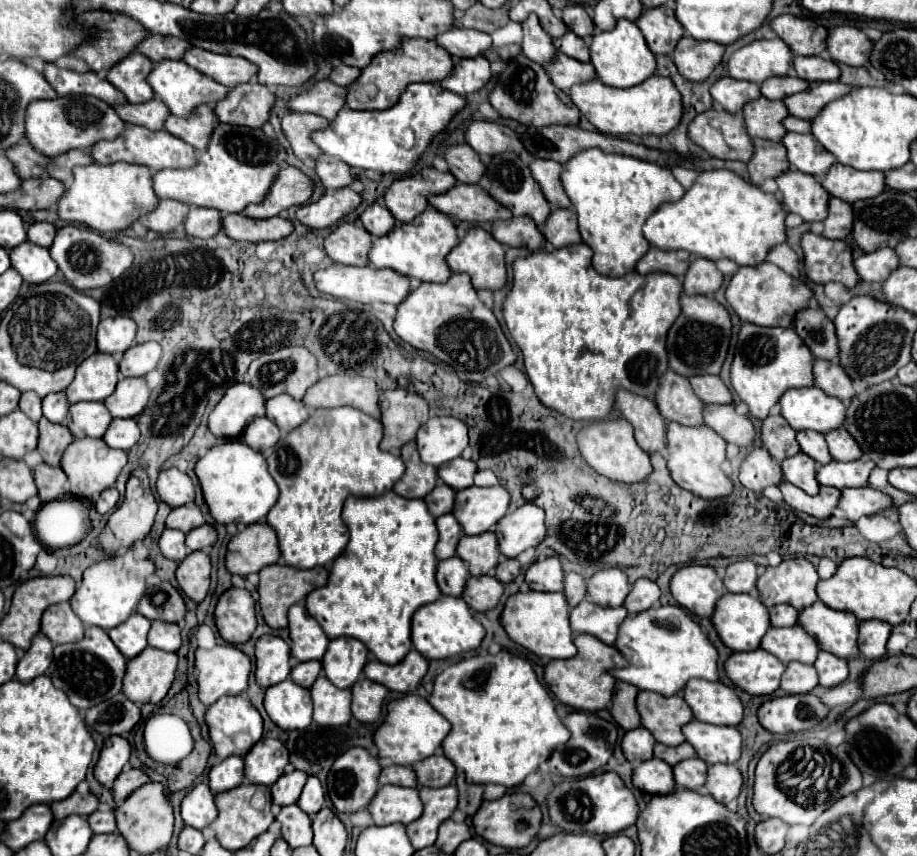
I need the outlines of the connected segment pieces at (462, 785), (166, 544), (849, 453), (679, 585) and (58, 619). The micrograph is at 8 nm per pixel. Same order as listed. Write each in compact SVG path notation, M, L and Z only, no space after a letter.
M459 771L455 775L455 787L459 789L459 805L457 809L463 811L465 815L473 817L483 803L483 785L469 785L465 781L465 775Z
M165 529L159 539L159 549L163 557L173 559L173 561L183 561L189 553L185 547L185 533L175 531L175 529Z
M843 427L825 433L825 441L829 445L829 451L831 451L833 459L837 459L837 461L855 461L863 455L857 441L851 439L847 429L843 429Z
M685 565L673 573L669 591L683 609L699 617L711 617L717 599L725 593L725 587L713 567Z
M69 603L51 605L41 619L41 631L57 645L57 643L75 643L83 639L85 625L71 611Z

